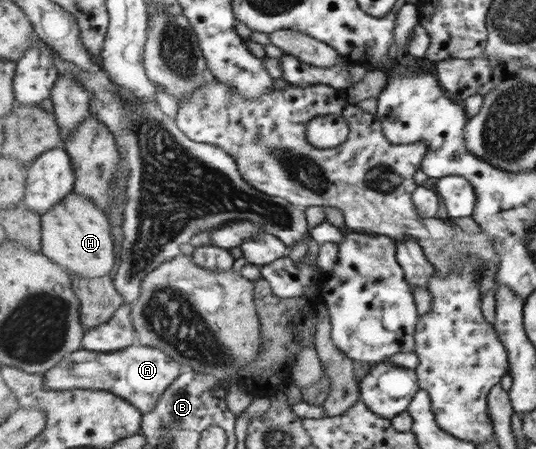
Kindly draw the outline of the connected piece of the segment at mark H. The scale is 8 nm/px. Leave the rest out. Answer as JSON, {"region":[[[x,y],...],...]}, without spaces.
{"region":[[[77,192],[70,193],[67,199],[42,214],[41,253],[66,267],[74,276],[98,278],[112,275],[119,264],[118,245],[114,241],[112,228],[108,215],[94,199]]]}

